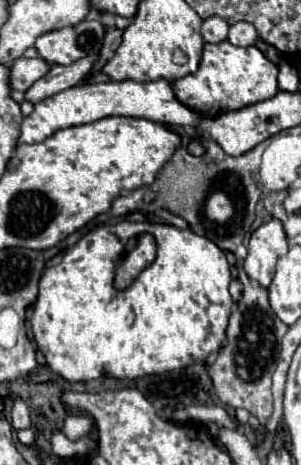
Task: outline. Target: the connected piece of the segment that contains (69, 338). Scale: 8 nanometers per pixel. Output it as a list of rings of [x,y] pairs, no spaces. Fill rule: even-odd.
[[[123,220],[123,222],[117,222],[117,224],[111,224],[111,226],[99,226],[85,233],[85,236],[75,244],[72,248],[63,252],[63,260],[60,264],[57,264],[55,268],[49,268],[43,276],[41,276],[41,282],[39,282],[39,296],[37,296],[37,302],[33,306],[33,316],[31,316],[31,332],[33,332],[33,340],[37,344],[37,350],[41,350],[41,354],[45,356],[49,368],[59,374],[61,378],[65,378],[67,382],[87,382],[87,380],[95,380],[99,376],[113,376],[113,378],[119,378],[119,380],[135,380],[135,378],[143,378],[143,376],[159,375],[163,376],[173,372],[173,376],[177,376],[181,370],[193,364],[195,361],[204,361],[208,355],[219,350],[223,340],[226,338],[227,320],[229,320],[229,314],[231,314],[231,306],[233,306],[233,300],[231,300],[231,294],[229,294],[229,282],[231,282],[231,268],[229,268],[229,262],[223,254],[221,248],[217,248],[211,240],[203,238],[203,236],[197,236],[193,234],[189,228],[187,230],[179,230],[175,226],[167,226],[167,224],[149,224],[149,222],[129,222],[129,220]],[[139,232],[149,232],[153,234],[155,242],[157,242],[157,258],[151,266],[145,268],[145,272],[141,272],[137,276],[137,280],[123,292],[115,290],[113,286],[113,276],[115,276],[115,250],[113,246],[119,246],[119,240],[117,238],[131,238]]]

